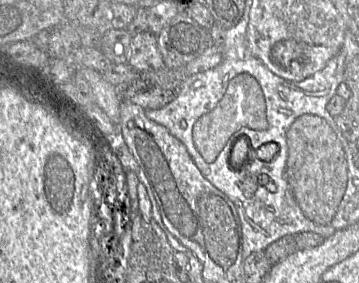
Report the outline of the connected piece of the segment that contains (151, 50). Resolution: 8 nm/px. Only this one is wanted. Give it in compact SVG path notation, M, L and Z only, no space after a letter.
M150 31L132 35L127 63L136 71L162 69L164 62L158 48L157 36Z

